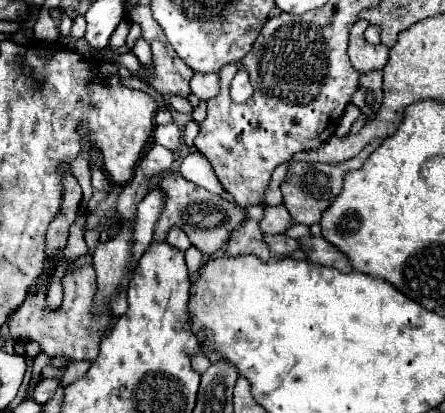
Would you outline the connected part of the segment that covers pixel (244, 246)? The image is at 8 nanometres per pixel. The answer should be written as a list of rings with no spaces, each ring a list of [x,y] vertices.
[[[248,206],[246,208],[248,220],[232,232],[228,244],[226,244],[226,254],[256,254],[260,260],[268,262],[270,260],[270,248],[264,242],[264,232],[260,230],[260,220],[264,218],[264,208],[262,206]]]

